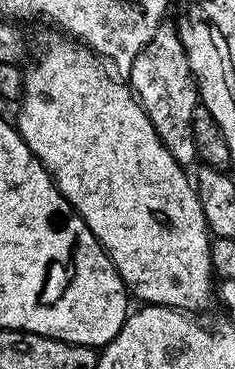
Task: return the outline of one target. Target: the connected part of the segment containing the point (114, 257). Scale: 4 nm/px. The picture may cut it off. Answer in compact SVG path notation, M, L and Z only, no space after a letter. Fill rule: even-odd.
M52 32L52 37L39 49L39 62L23 74L23 96L18 102L19 121L17 128L20 135L25 139L29 151L35 156L47 170L51 172L51 178L55 180L55 186L63 193L63 197L71 204L72 209L78 213L81 219L93 231L93 235L101 243L103 250L109 255L109 259L117 267L121 279L127 285L127 292L132 298L135 297L143 305L164 305L170 309L182 309L184 311L200 311L207 309L216 300L217 281L211 268L211 242L213 234L207 227L205 211L201 211L201 199L197 195L192 178L184 166L173 159L169 147L161 143L149 115L141 107L141 103L131 92L130 84L123 85L118 76L112 75L105 68L104 62L85 45L64 35L62 32Z

